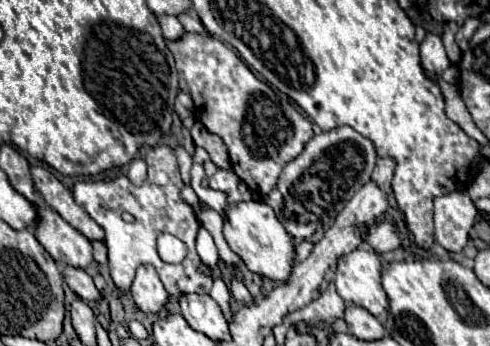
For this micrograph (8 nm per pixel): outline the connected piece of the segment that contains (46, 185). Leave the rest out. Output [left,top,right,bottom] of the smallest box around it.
[30,166,104,240]

